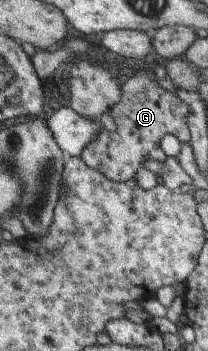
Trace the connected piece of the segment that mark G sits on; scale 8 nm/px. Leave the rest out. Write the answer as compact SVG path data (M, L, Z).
M147 60L148 72L139 71L125 79L121 87L122 100L110 110L117 125L116 130L114 132L101 130L81 154L88 166L103 172L114 182L133 183L136 172L144 166L146 160L166 162L168 156L162 150L162 138L166 134L172 134L180 143L190 143L191 110L176 93L160 86L153 72L157 63L155 60Z

